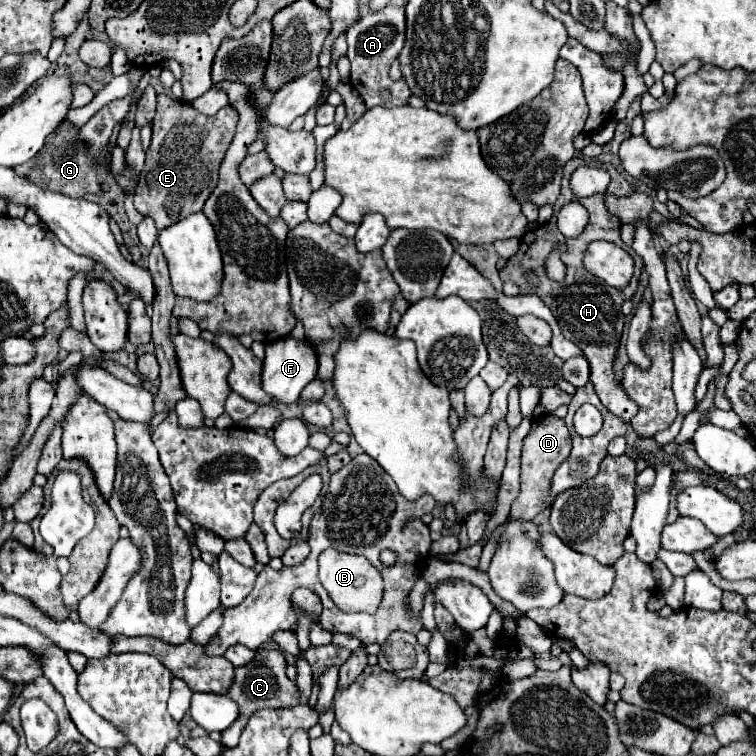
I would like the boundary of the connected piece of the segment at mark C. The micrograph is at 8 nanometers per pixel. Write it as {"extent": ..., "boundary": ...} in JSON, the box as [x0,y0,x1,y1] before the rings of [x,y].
{"extent":[222,650,300,748],"boundary":[[[258,650],[254,662],[236,668],[236,680],[234,680],[228,696],[240,704],[240,718],[228,730],[222,732],[222,744],[226,748],[234,748],[238,744],[242,730],[246,728],[246,722],[250,720],[250,714],[262,710],[262,708],[294,707],[300,700],[300,690],[298,690],[296,682],[288,680],[286,660],[280,650]]]}

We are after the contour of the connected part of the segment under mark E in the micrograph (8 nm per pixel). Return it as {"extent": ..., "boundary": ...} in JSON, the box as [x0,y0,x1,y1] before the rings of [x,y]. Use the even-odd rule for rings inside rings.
{"extent":[134,94,238,232],"boundary":[[[158,94],[152,144],[146,150],[146,164],[134,192],[136,210],[142,216],[150,216],[158,232],[204,208],[204,202],[218,184],[218,168],[234,138],[236,122],[238,112],[232,106],[224,106],[218,114],[206,116],[196,112],[190,102]],[[164,154],[174,156],[168,158]]]}

